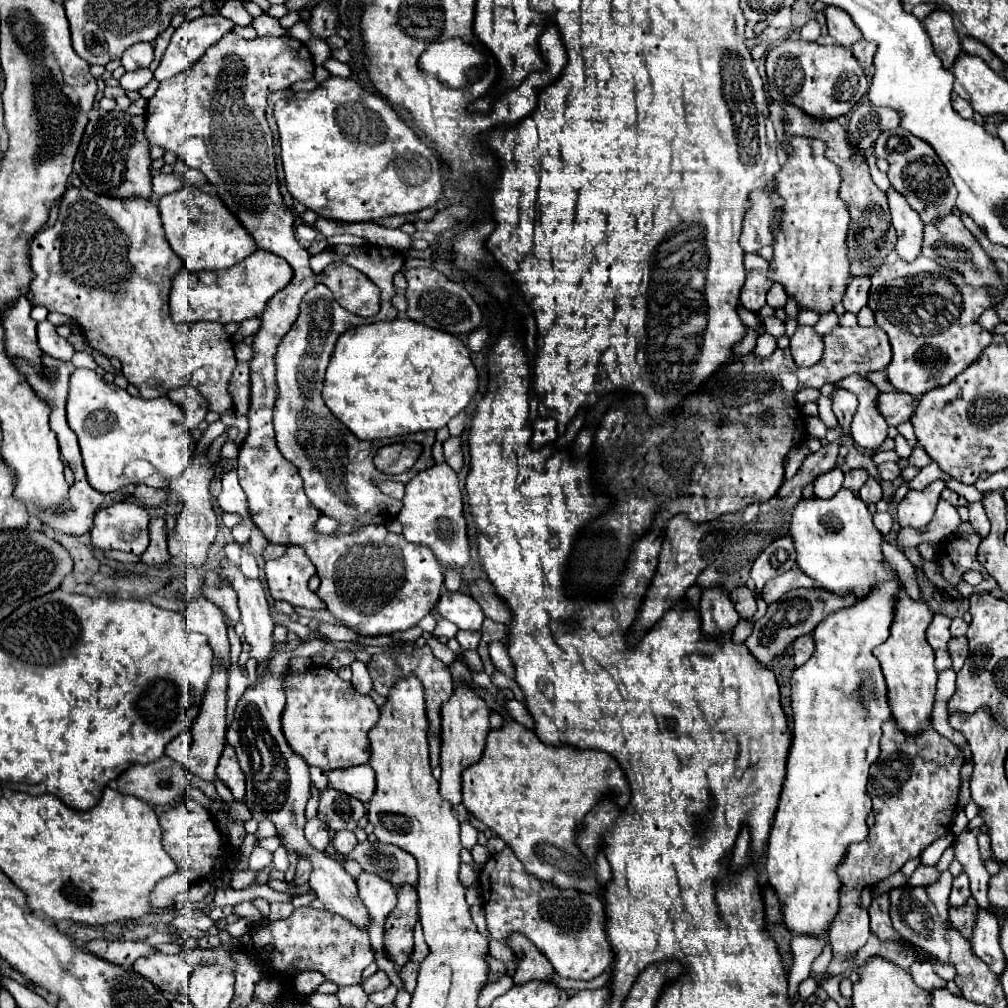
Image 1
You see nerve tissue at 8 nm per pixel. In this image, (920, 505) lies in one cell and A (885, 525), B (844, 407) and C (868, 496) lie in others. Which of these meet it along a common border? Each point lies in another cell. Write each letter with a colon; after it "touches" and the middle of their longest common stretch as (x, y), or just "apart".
A: touches (894, 519)
B: apart
C: apart

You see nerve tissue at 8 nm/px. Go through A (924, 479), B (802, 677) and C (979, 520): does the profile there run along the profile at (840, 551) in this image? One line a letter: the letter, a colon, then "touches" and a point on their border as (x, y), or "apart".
A: apart
B: touches (873, 587)
C: apart

